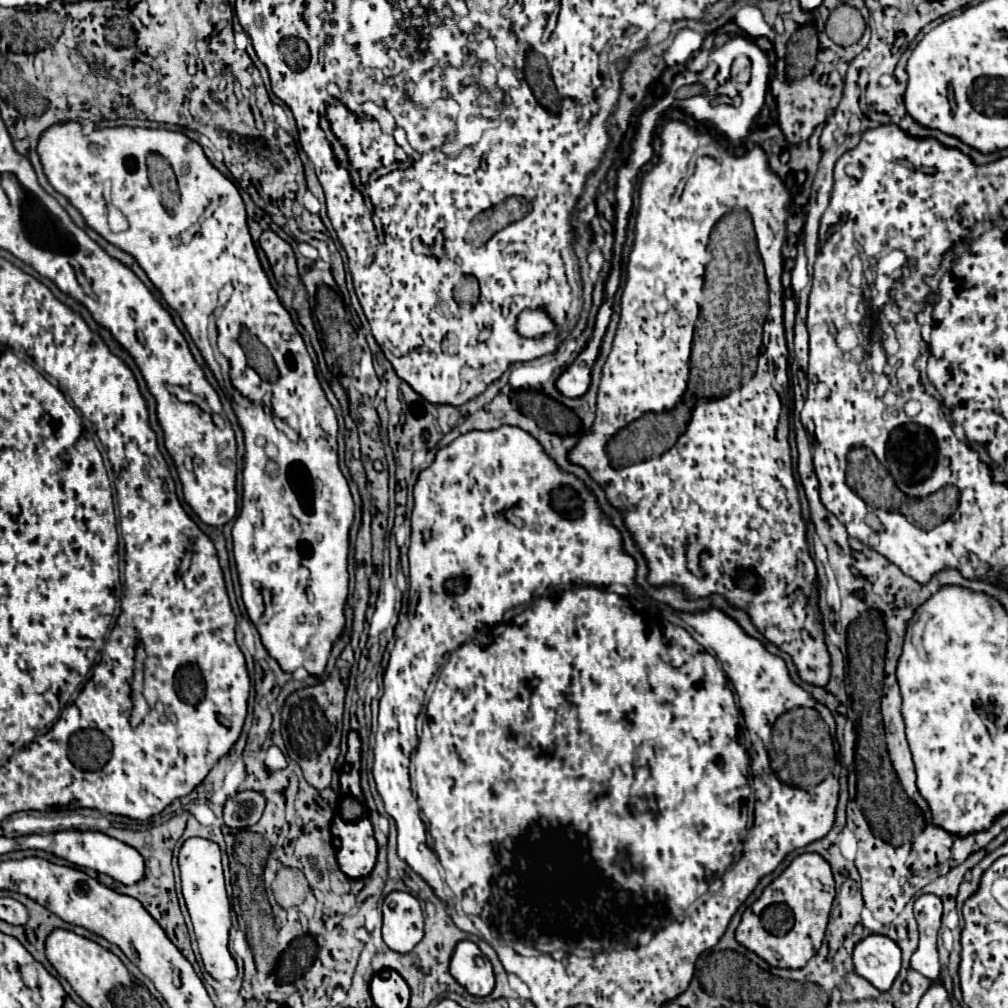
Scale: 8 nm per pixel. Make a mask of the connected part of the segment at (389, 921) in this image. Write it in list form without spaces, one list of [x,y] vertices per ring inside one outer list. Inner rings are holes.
[[[391,892],[382,904],[382,937],[395,952],[411,952],[423,938],[419,900],[407,892]]]

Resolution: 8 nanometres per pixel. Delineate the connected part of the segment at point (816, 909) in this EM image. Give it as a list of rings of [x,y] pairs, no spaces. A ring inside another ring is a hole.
[[[817,853],[801,854],[793,864],[789,864],[783,870],[783,874],[777,880],[773,880],[763,890],[761,898],[743,912],[735,938],[739,944],[755,952],[759,958],[763,958],[775,968],[803,968],[815,956],[825,938],[827,918],[830,916],[835,897],[835,881],[829,862]],[[815,880],[821,886],[815,886]],[[775,902],[785,904],[789,910],[777,910],[775,914],[767,914],[767,910],[775,906]]]

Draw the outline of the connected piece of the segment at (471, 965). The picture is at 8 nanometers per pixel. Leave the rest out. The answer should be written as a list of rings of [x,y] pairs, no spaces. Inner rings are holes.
[[[469,940],[457,944],[449,964],[449,972],[473,996],[489,996],[495,986],[491,962]]]

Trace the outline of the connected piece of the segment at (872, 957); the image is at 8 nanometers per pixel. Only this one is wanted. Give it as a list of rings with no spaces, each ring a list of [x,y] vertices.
[[[871,934],[855,946],[853,966],[861,978],[869,980],[877,990],[887,992],[899,974],[901,950],[891,938]]]

